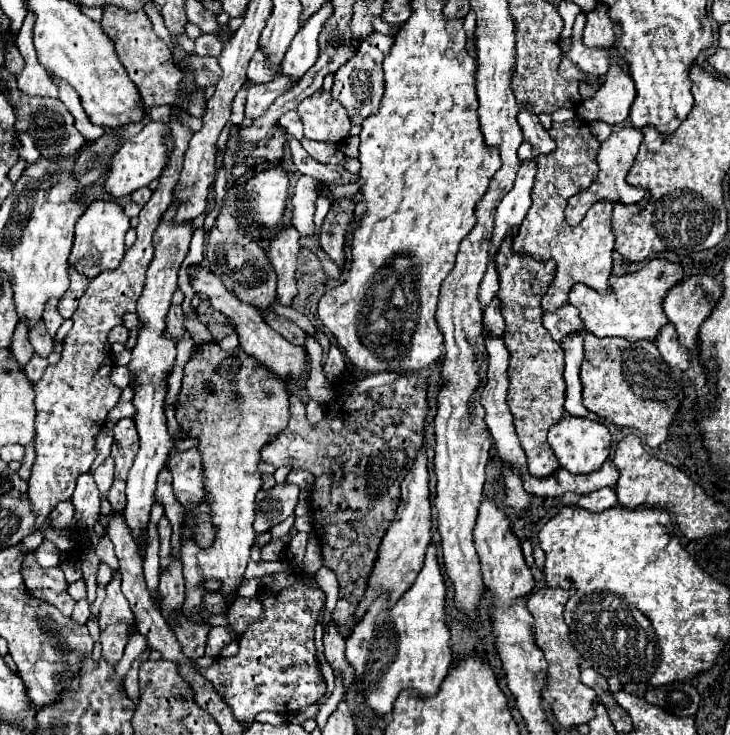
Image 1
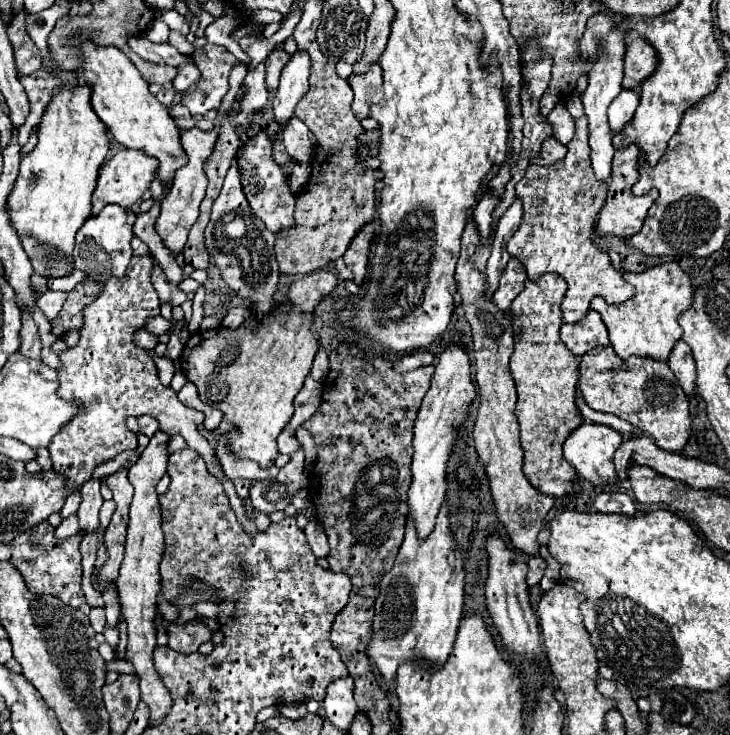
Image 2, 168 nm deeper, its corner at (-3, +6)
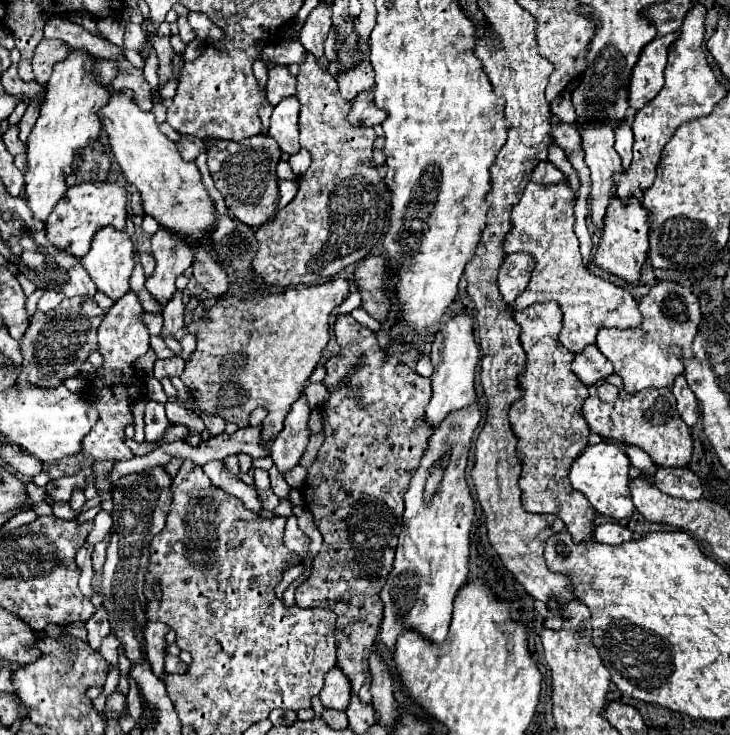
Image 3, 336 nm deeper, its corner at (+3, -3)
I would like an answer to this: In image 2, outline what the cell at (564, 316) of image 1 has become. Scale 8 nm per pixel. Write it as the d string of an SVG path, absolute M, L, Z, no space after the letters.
M590 309L586 317L578 323L562 323L560 339L574 355L584 355L592 351L596 345L608 345L608 331L600 319L600 315Z

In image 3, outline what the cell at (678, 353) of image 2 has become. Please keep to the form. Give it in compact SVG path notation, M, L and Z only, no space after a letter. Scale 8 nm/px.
M678 376L674 386L672 386L672 394L676 396L678 400L678 412L682 416L682 420L694 428L696 420L698 420L698 400L694 396L694 392L688 388L686 384L686 378L684 376Z

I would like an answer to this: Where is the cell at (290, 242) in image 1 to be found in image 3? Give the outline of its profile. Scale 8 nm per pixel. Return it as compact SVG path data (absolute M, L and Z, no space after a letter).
M266 134L250 136L242 142L220 140L220 138L204 138L208 144L208 168L210 176L224 196L228 210L250 228L262 226L270 214L278 206L278 178L276 178L276 164L280 162L280 148L276 140Z

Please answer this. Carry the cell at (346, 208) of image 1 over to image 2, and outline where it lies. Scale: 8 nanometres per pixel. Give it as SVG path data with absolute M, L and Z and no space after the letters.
M368 223L352 237L352 241L350 241L350 245L344 253L344 263L354 273L354 283L356 285L360 285L364 281L366 263L368 263L368 247L370 247L372 237L374 237L374 229Z

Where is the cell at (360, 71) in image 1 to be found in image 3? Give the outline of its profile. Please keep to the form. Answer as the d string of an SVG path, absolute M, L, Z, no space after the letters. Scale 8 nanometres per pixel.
M372 88L366 92L360 92L360 96L356 96L356 100L352 102L352 110L350 110L350 122L352 124L368 128L368 126L382 124L384 118L386 118L386 112L376 108Z

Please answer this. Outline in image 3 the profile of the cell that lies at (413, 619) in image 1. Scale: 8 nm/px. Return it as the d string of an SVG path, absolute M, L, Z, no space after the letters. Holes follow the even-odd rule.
M478 402L452 412L436 428L434 436L424 450L420 466L412 478L412 484L404 496L404 526L400 532L394 568L388 582L382 588L384 620L380 626L380 642L386 650L394 650L396 638L402 630L416 630L430 642L442 644L448 636L448 624L452 618L452 602L468 578L470 560L470 528L474 522L474 500L466 482L466 464L470 442L476 426L482 420ZM444 456L450 456L444 476L430 502L424 500L424 484L434 468Z

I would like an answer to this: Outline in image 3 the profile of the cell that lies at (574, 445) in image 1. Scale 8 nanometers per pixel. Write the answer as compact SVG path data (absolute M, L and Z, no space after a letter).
M600 442L598 446L588 446L586 452L582 452L578 460L574 460L570 468L570 482L578 492L582 492L590 500L592 508L606 518L630 520L630 516L636 510L630 500L630 490L628 490L630 460L626 452L614 442Z

